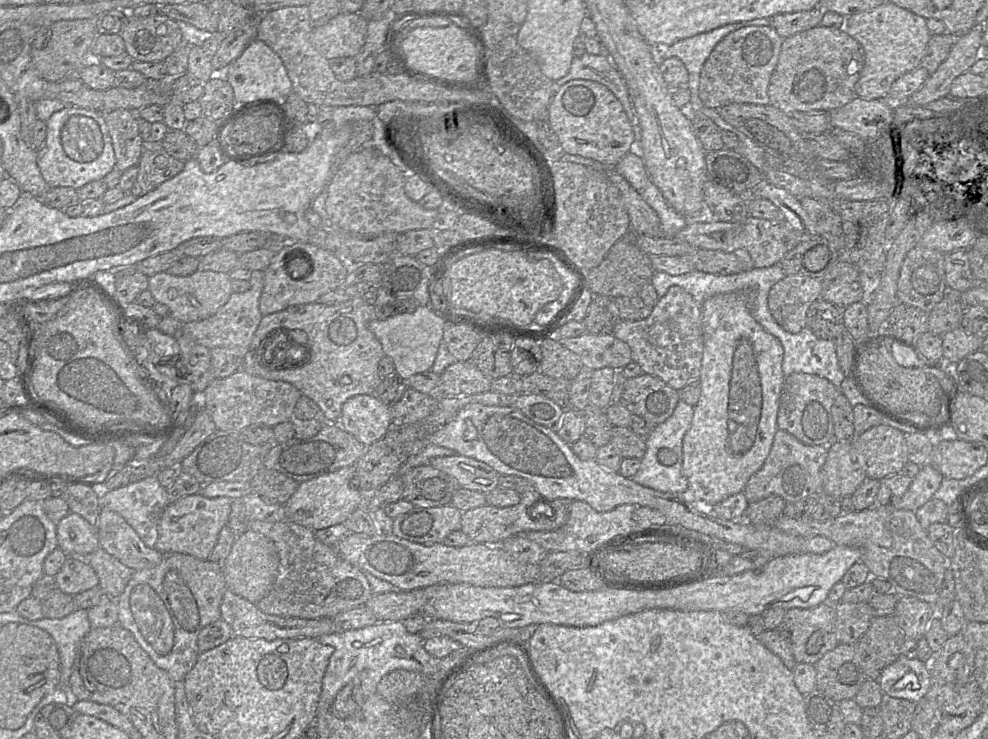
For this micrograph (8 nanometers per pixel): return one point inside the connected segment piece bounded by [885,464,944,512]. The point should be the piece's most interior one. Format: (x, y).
(927, 481)

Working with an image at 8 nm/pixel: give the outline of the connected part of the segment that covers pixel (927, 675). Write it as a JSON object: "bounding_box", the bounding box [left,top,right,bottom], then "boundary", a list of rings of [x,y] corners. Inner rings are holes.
{"bounding_box":[878,655,933,703],"boundary":[[[901,655],[883,669],[878,683],[884,694],[886,691],[891,697],[917,703],[930,690],[933,680],[929,664]]]}

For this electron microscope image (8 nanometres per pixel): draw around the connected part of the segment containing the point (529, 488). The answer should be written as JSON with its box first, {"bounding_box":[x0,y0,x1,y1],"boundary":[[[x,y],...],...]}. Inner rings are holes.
{"bounding_box":[460,476,571,545],"boundary":[[[516,476],[516,490],[520,494],[520,502],[513,506],[496,507],[485,504],[480,507],[472,508],[462,512],[460,530],[464,532],[470,539],[477,543],[488,545],[500,545],[508,538],[517,536],[519,533],[527,531],[553,531],[562,527],[570,513],[571,499],[557,498],[553,500],[545,500],[534,486],[525,478]],[[538,501],[545,501],[554,511],[552,518],[541,518],[542,512],[537,512],[534,518],[531,515],[531,507]]]}

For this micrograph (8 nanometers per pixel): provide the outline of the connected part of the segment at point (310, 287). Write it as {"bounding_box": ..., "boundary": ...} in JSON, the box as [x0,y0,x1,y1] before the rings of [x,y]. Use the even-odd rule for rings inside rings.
{"bounding_box":[260,241,351,316],"boundary":[[[287,241],[276,249],[268,267],[264,270],[264,287],[260,296],[260,311],[263,316],[282,311],[290,306],[316,302],[320,296],[351,280],[351,266],[341,261],[331,251],[309,242]],[[294,250],[301,250],[309,255],[312,271],[301,279],[293,279],[286,271],[286,257]]]}

